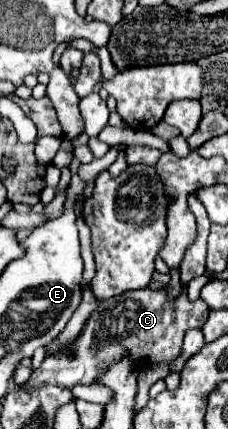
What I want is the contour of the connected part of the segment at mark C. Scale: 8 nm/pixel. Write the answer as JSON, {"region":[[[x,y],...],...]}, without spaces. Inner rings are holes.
{"region":[[[166,287],[162,289],[138,289],[126,291],[126,295],[110,297],[100,303],[100,307],[86,321],[78,343],[74,343],[74,351],[70,355],[46,357],[42,367],[38,367],[32,377],[18,385],[20,391],[34,391],[42,385],[90,385],[114,359],[122,357],[122,351],[130,351],[130,357],[138,363],[140,359],[150,359],[150,363],[174,361],[180,355],[184,333],[192,327],[202,327],[206,321],[208,307],[204,301],[190,303],[186,295],[180,295],[176,301],[168,301]]]}

